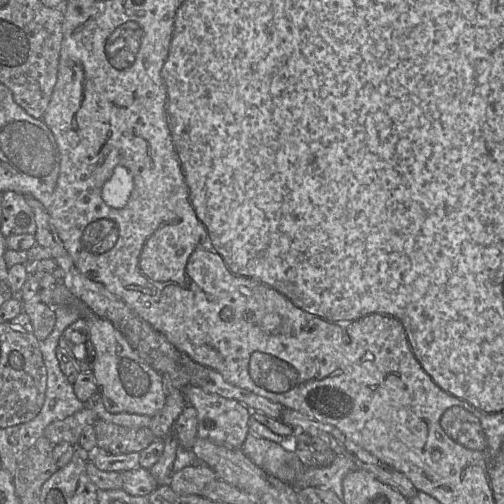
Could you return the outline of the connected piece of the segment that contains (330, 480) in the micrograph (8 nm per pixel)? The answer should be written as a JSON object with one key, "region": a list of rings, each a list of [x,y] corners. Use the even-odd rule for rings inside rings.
{"region":[[[336,456],[327,467],[306,467],[301,477],[298,477],[293,487],[296,490],[307,487],[332,490],[343,501],[342,481],[351,471],[357,469],[352,460]]]}

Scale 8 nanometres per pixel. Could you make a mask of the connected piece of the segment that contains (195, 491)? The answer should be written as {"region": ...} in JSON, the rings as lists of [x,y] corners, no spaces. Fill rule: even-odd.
{"region":[[[192,465],[172,473],[167,484],[181,495],[201,495],[205,486],[215,479],[217,475],[208,465]]]}

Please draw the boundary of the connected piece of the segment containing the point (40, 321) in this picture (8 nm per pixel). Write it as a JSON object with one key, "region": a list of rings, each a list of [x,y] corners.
{"region":[[[28,268],[27,279],[19,293],[14,297],[19,297],[22,301],[22,310],[27,313],[33,326],[33,334],[42,341],[53,331],[56,323],[54,309],[43,303],[38,293],[38,281],[32,270]]]}

